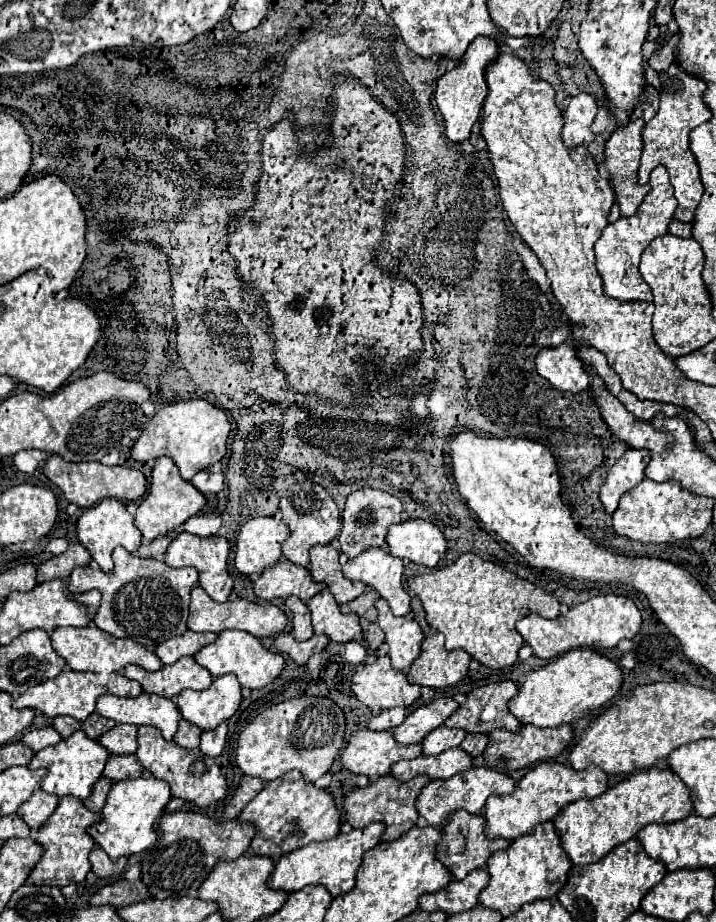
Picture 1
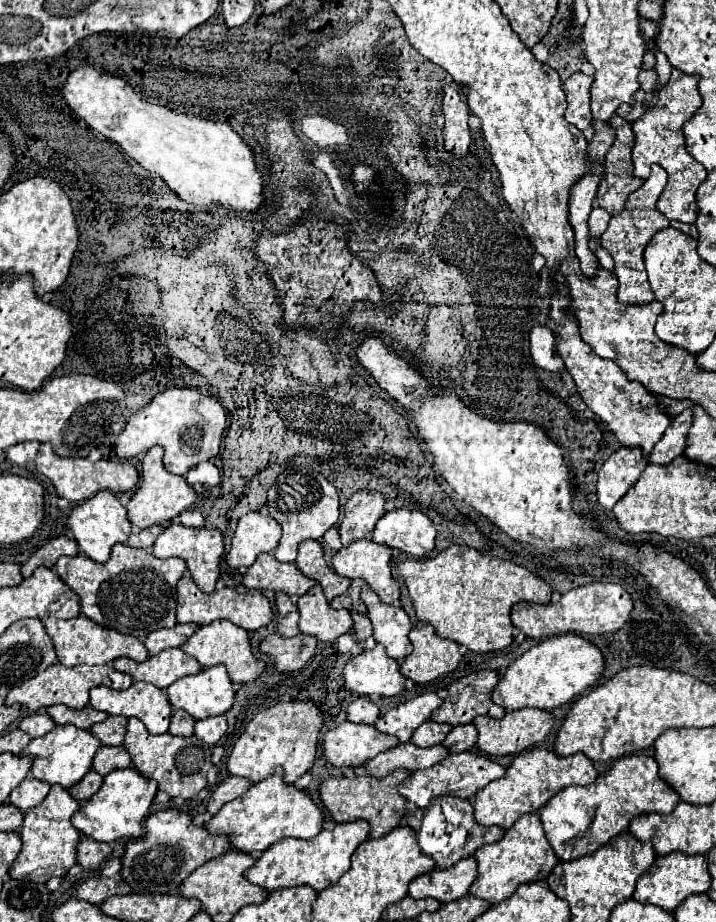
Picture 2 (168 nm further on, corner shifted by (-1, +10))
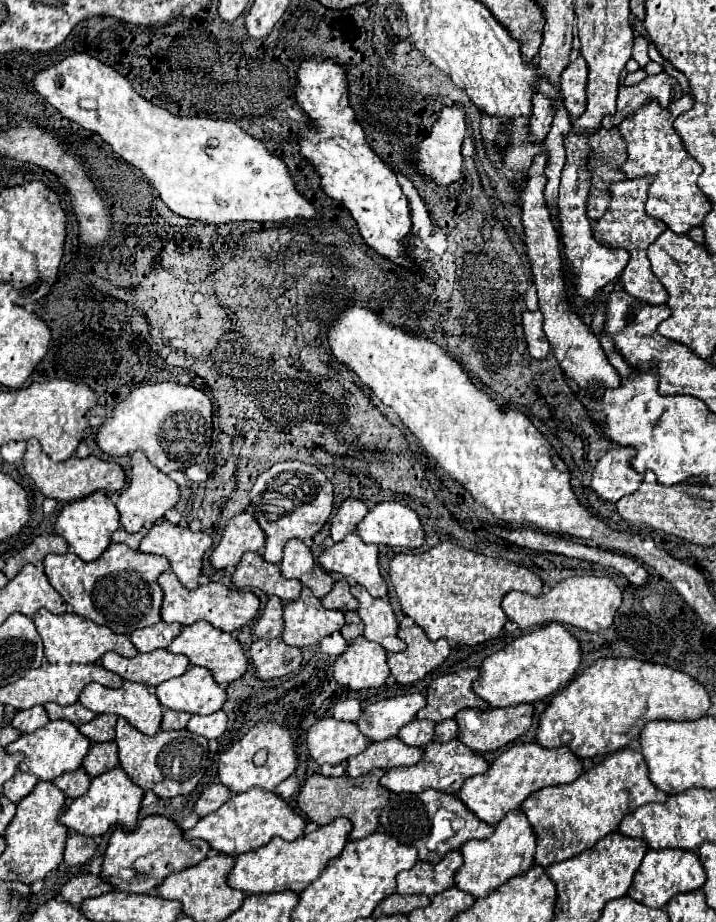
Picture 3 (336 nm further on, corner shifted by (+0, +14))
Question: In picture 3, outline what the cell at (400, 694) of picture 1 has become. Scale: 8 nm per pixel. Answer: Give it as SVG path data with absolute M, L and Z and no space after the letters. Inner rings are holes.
M357 638L333 664L333 678L351 690L379 688L389 676L387 652L363 638Z

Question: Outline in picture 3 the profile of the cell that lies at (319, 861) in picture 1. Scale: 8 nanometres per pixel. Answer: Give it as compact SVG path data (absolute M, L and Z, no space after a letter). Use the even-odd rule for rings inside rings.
M337 818L327 826L321 826L317 832L299 836L293 842L285 842L281 838L273 838L267 846L259 850L251 850L235 858L235 864L229 872L227 884L245 894L271 894L271 892L303 892L317 876L323 872L329 860L341 854L347 844L351 832L351 822L347 818Z

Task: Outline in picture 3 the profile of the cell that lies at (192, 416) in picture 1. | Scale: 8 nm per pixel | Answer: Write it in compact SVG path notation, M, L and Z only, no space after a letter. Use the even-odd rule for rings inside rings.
M175 382L141 386L131 390L131 394L113 408L111 416L99 426L95 442L101 452L109 456L143 450L155 468L169 474L173 470L185 470L207 458L213 434L211 414L211 400L203 390Z

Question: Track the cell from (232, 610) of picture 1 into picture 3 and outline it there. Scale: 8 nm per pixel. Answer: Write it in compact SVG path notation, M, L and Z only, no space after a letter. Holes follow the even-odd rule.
M165 572L159 576L159 586L163 588L163 606L161 606L161 620L163 622L177 622L181 626L189 626L197 620L205 620L217 630L235 632L239 626L247 626L259 612L259 598L253 592L229 590L223 584L209 582L205 586L197 586L195 590L187 590L179 584L173 572Z

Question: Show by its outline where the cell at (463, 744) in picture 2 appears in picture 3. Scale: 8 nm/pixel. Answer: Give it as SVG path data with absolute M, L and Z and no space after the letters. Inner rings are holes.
M445 720L445 722L439 722L435 726L435 742L449 742L457 738L457 722L455 720Z

